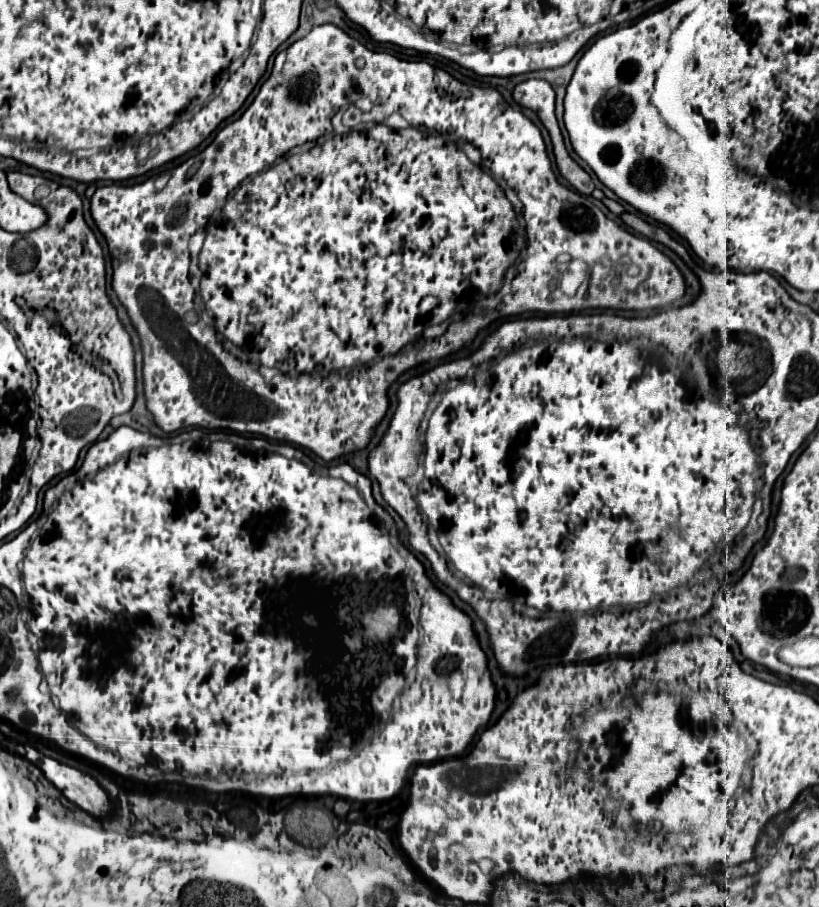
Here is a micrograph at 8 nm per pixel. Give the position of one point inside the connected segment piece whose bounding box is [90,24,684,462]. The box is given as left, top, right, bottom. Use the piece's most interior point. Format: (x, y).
(337, 258)

